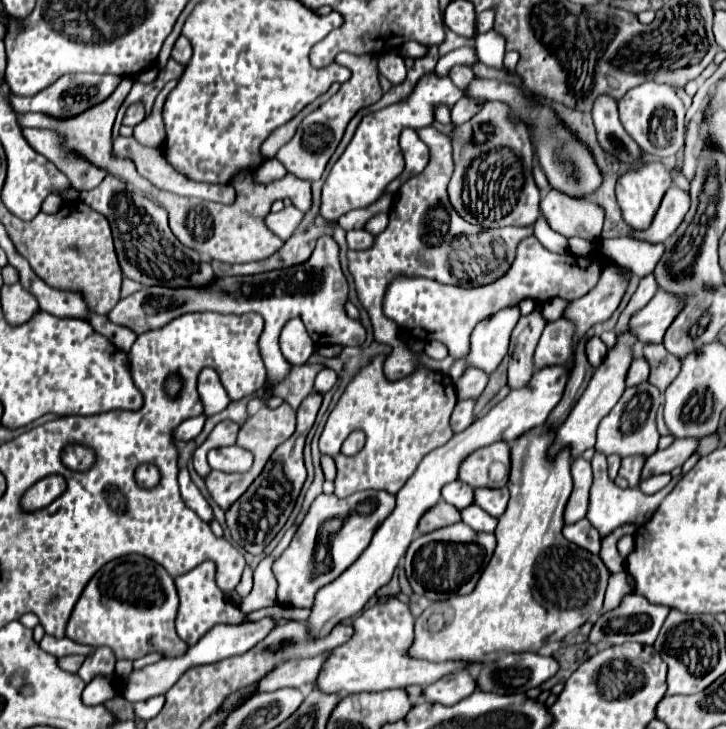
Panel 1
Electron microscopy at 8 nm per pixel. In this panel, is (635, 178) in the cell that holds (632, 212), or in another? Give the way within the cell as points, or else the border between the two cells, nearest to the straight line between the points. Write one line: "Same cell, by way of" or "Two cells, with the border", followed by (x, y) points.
Same cell, by way of (633, 189)

